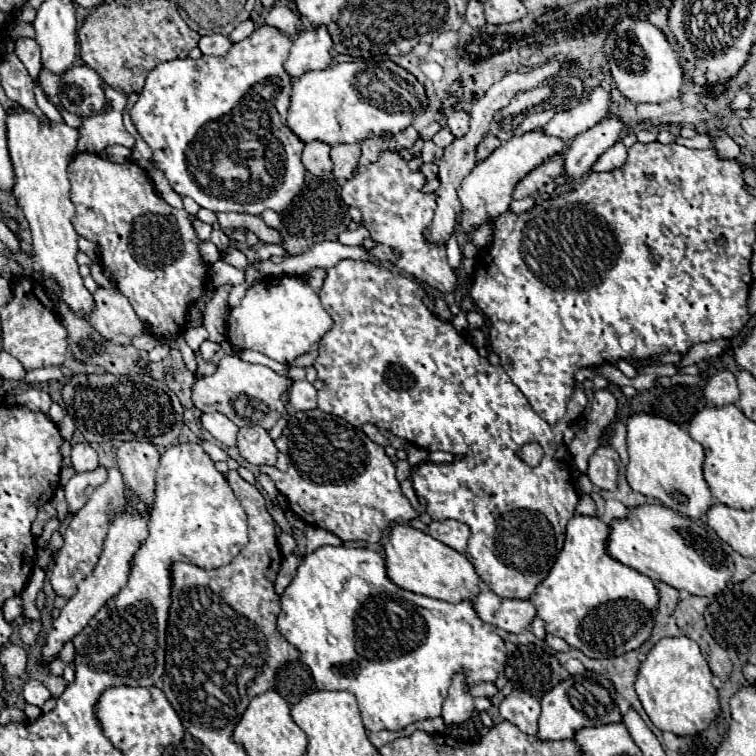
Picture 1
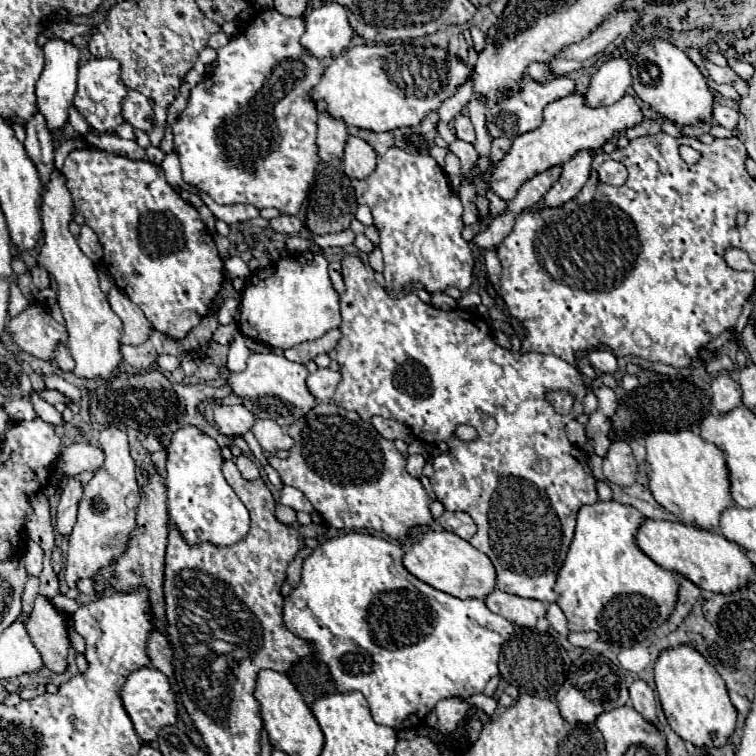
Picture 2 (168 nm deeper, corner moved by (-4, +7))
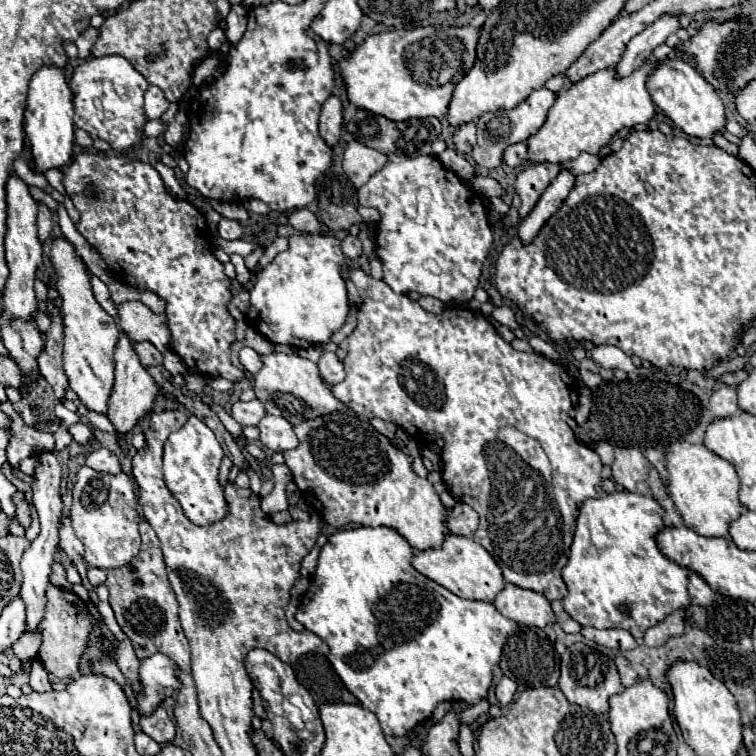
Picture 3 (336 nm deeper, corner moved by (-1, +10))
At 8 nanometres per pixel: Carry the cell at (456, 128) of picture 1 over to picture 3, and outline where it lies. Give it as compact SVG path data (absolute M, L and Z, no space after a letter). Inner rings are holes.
M464 124L460 126L456 132L454 132L454 144L456 144L456 150L460 154L466 154L470 156L472 154L472 148L476 144L476 126L474 124Z

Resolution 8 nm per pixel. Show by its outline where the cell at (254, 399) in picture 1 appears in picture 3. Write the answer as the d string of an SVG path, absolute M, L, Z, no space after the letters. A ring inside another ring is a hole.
M278 352L262 356L262 362L264 362L264 366L256 374L254 392L256 392L258 400L266 406L268 414L284 416L294 426L304 420L334 414L334 412L352 414L350 408L346 408L340 400L334 398L332 388L324 382L324 378L320 378L318 364L306 360L298 354L278 354Z

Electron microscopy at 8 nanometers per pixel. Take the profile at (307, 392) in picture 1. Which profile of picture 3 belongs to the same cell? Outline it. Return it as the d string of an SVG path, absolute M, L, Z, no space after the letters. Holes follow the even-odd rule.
M324 352L318 366L320 366L320 374L326 380L326 384L334 386L344 380L344 366L334 352Z

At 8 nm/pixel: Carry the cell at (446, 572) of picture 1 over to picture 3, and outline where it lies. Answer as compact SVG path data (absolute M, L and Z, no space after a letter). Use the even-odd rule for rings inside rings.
M448 534L440 550L426 550L426 552L416 552L412 566L428 576L430 580L438 582L440 586L448 588L452 594L468 600L482 600L482 602L492 602L496 594L504 588L504 576L498 566L498 562L472 538L466 536L456 536Z

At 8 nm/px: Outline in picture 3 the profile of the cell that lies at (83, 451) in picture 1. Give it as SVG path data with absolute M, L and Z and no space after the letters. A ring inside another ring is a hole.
M96 448L88 454L86 458L86 466L98 470L98 472L104 472L104 474L120 474L120 462L118 462L118 456L112 454L110 450L106 448Z

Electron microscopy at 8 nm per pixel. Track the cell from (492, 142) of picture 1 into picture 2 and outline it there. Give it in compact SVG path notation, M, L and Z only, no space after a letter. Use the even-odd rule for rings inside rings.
M497 137L491 141L491 161L497 163L501 161L501 157L507 153L507 149L511 147L511 139L505 139L505 137Z

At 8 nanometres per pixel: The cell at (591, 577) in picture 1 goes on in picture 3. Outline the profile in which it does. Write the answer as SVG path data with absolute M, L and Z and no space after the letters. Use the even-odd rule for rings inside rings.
M622 490L586 500L580 508L570 560L562 568L568 586L568 596L562 600L566 612L582 626L646 632L678 608L688 608L688 570L660 552L656 536L662 530L664 510L652 496Z

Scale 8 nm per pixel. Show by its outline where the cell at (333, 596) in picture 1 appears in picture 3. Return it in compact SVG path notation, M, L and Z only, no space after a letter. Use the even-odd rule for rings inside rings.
M358 526L358 528L346 528L346 530L336 532L328 538L328 544L320 552L318 566L316 566L316 572L314 572L314 580L312 580L312 586L308 590L308 598L302 602L302 606L298 608L298 614L296 614L296 618L304 624L306 630L314 632L316 636L320 636L328 644L328 648L330 648L328 660L334 666L336 674L346 684L346 688L362 702L362 706L376 714L376 718L380 720L380 728L386 736L406 736L406 734L410 734L420 722L424 722L432 716L432 712L436 710L436 706L440 702L454 700L454 702L476 704L480 698L484 698L490 684L492 684L492 670L500 662L502 646L504 646L506 638L518 628L518 624L504 618L496 610L494 604L458 598L456 594L452 594L444 586L436 584L434 580L430 580L424 574L420 574L418 570L414 570L412 556L414 556L414 550L408 544L408 540L404 536L400 536L394 528L388 528L388 526L376 526L376 528Z

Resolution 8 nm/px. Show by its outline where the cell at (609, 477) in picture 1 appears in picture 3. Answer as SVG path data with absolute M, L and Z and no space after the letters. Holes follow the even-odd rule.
M616 448L616 460L612 464L612 478L616 484L634 492L636 484L648 478L650 462L638 448Z

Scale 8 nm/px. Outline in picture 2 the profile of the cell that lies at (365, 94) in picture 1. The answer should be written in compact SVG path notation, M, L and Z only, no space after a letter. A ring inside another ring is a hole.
M403 43L403 45L359 45L359 47L353 47L353 49L347 49L343 55L335 57L329 67L325 67L323 77L321 77L321 81L311 89L309 99L315 101L315 103L323 103L325 111L331 113L331 117L335 117L335 121L343 121L347 127L371 129L371 131L377 131L377 133L379 133L379 131L391 131L391 129L397 129L397 127L415 127L415 125L419 125L421 119L423 119L429 111L439 109L441 103L457 91L459 83L465 83L467 75L469 75L469 67L467 67L465 63L459 63L457 57L449 57L445 51L441 51L441 49L437 49L437 47L413 47L413 45L405 45L405 43Z

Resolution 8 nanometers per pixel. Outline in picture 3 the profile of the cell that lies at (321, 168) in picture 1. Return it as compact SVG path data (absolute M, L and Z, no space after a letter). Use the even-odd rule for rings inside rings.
M330 96L322 104L320 112L320 136L326 140L326 144L334 146L340 138L342 130L342 100L338 96Z

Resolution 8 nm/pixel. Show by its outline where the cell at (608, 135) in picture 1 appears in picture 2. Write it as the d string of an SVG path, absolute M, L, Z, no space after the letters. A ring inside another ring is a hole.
M591 151L575 153L563 165L563 173L559 181L545 195L545 207L559 207L571 201L581 191L581 187L587 183L589 173L591 173Z

